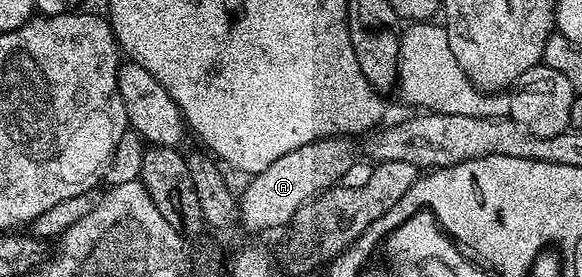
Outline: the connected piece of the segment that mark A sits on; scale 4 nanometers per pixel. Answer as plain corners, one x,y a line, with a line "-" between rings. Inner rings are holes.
343,136
316,140
307,146
299,146
299,150
283,154
279,162
271,162
267,170
256,173
250,179
253,181
239,192
239,220
243,228
245,226
249,232
261,232
264,228
288,225
304,204
327,189
340,185
343,174
351,170
354,160
359,156
351,141
352,139

